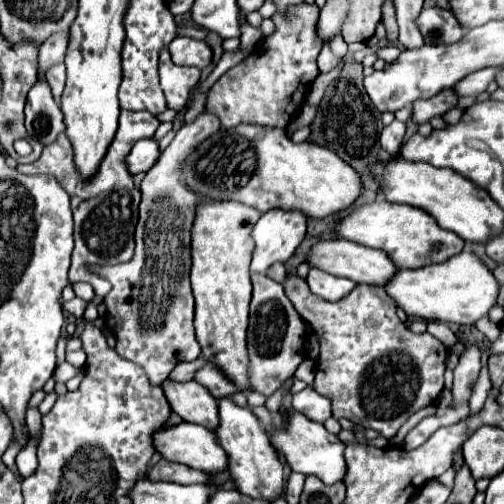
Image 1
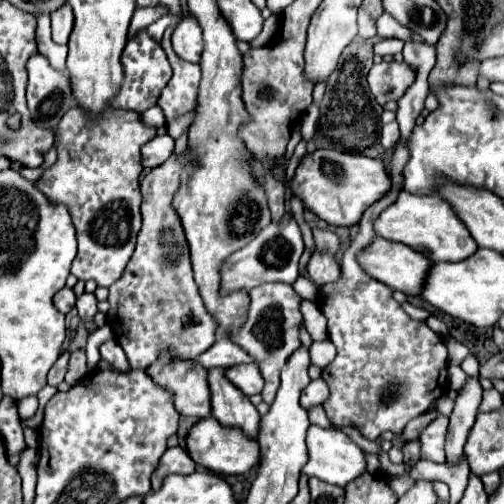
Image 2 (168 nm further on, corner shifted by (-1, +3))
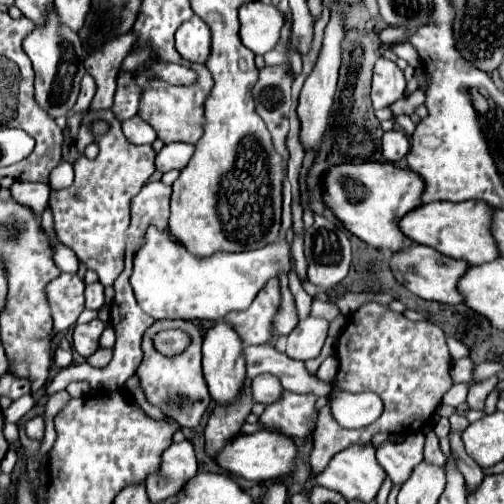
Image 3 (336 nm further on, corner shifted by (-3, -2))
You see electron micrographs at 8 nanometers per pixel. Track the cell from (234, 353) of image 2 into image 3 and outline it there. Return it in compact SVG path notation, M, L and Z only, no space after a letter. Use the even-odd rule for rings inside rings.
M246 346L246 368L248 376L256 378L264 372L274 374L280 378L282 386L290 392L298 394L316 394L316 396L328 396L330 386L316 376L308 374L304 368L304 362L292 360L286 354L278 352L274 346Z

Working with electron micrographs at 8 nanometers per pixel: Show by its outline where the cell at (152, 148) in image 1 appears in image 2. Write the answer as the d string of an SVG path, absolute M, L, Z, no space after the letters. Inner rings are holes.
M156 135L148 143L142 145L142 165L144 167L158 167L162 165L174 151L174 139L170 135Z

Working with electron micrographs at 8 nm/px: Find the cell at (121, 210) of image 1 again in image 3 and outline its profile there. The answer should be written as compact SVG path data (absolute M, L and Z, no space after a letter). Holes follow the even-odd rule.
M90 110L84 116L76 138L76 148L86 148L90 144L90 122L96 120L110 124L108 132L94 140L100 148L98 156L94 160L88 160L84 156L84 150L80 150L80 158L74 164L76 178L70 188L50 194L50 210L54 214L58 240L74 250L78 260L94 270L104 286L112 286L118 274L124 270L124 232L130 224L130 200L154 174L156 152L152 150L152 146L136 146L128 142L112 110Z

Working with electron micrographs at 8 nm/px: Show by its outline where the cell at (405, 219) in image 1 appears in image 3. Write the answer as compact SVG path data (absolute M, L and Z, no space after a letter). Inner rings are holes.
M466 200L466 202L432 202L424 204L410 214L406 214L400 222L400 228L410 240L436 248L438 252L450 256L450 258L462 258L470 266L474 264L486 264L500 258L498 244L492 236L492 214L494 208L486 202Z

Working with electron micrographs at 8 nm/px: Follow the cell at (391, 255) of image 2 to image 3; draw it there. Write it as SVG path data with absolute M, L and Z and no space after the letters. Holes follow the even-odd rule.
M414 244L408 250L402 250L390 258L390 268L400 284L404 284L412 294L424 300L436 300L444 304L460 304L464 302L462 294L458 292L458 280L470 268L466 260L456 260L450 256L440 254L438 250L422 244Z

